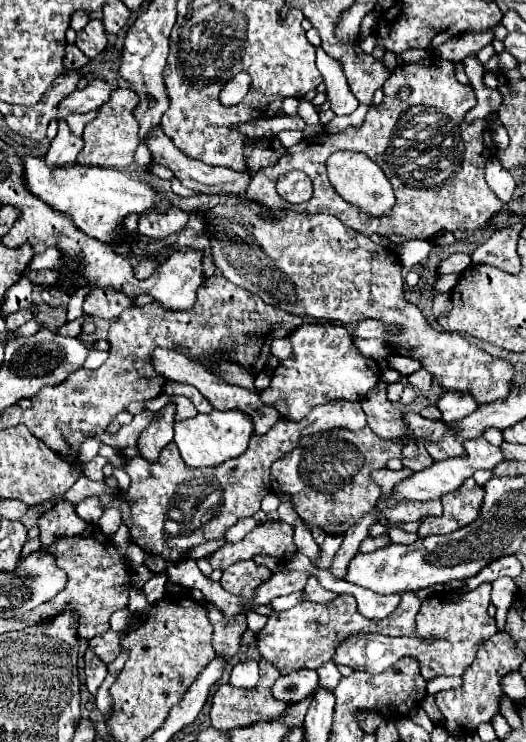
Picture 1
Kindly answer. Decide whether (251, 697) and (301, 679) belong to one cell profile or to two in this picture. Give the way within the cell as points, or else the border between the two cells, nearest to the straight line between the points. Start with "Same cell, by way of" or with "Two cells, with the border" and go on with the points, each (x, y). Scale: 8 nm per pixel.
Two cells, with the border (281, 675), (280, 678), (276, 680), (276, 683), (272, 686), (272, 694), (278, 700), (288, 701), (291, 705)

